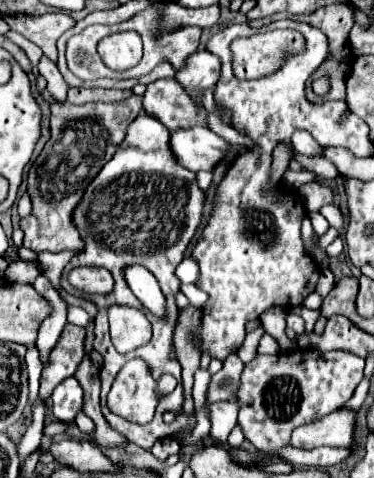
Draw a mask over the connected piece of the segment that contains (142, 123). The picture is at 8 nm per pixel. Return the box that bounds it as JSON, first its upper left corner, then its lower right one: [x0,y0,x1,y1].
[61,111,205,449]

